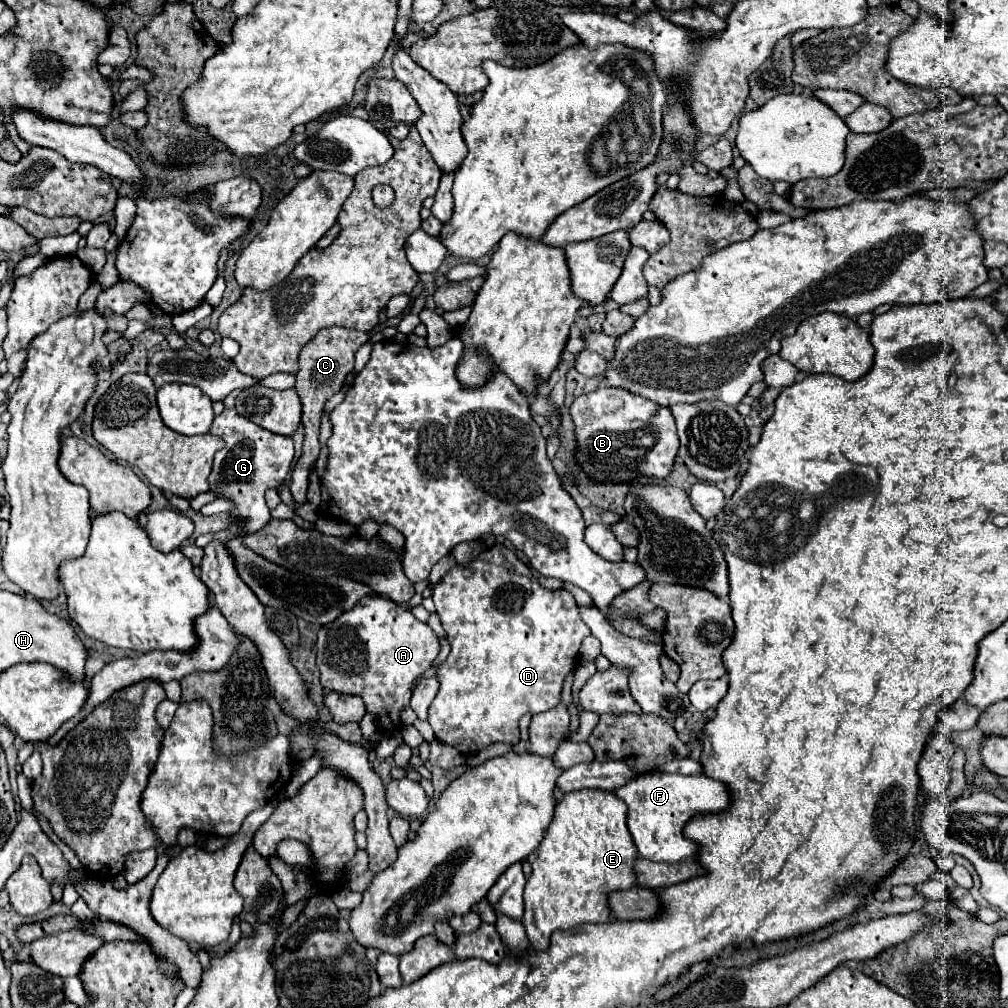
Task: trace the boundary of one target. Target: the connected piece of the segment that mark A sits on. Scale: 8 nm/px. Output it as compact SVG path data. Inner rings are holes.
M365 597L361 605L353 607L353 611L343 613L341 617L337 617L337 621L329 625L323 625L317 633L317 667L321 671L323 689L361 697L365 701L367 711L373 713L375 723L383 733L403 729L401 711L409 707L415 681L433 667L439 651L439 639L429 629L429 625L417 621L409 609L395 605L387 597Z

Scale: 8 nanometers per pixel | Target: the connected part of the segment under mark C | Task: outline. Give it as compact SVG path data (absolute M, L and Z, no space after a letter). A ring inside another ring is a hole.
M327 327L321 329L321 333L317 333L317 337L313 337L315 341L309 341L309 345L305 345L305 349L301 351L299 357L299 373L297 373L297 383L295 383L295 391L299 393L301 401L303 401L303 425L305 425L305 443L303 443L303 455L297 461L293 475L291 475L291 495L295 501L295 507L301 507L307 503L307 477L309 477L309 467L315 463L317 455L319 455L319 423L321 423L321 413L323 413L323 405L329 397L333 397L337 391L341 391L345 377L353 371L353 363L355 363L355 351L369 339L367 333L361 331L353 331L347 327Z

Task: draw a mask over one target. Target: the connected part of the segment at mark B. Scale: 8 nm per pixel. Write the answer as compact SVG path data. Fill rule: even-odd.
M599 387L573 401L571 419L577 443L575 461L591 481L631 485L641 479L653 479L653 483L665 483L671 475L679 453L679 437L667 407L653 405L649 399L625 389Z

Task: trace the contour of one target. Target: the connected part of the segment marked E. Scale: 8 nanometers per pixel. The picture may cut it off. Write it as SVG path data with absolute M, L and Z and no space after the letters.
M579 789L565 793L557 803L553 821L545 833L545 841L539 845L537 855L533 859L533 871L525 885L525 915L523 925L529 937L529 943L537 951L545 951L549 947L549 937L557 929L569 929L583 923L607 923L611 919L611 911L607 907L607 893L629 889L635 885L633 863L637 857L637 849L633 839L629 837L629 829L625 825L627 805L615 797L615 793L601 789Z

